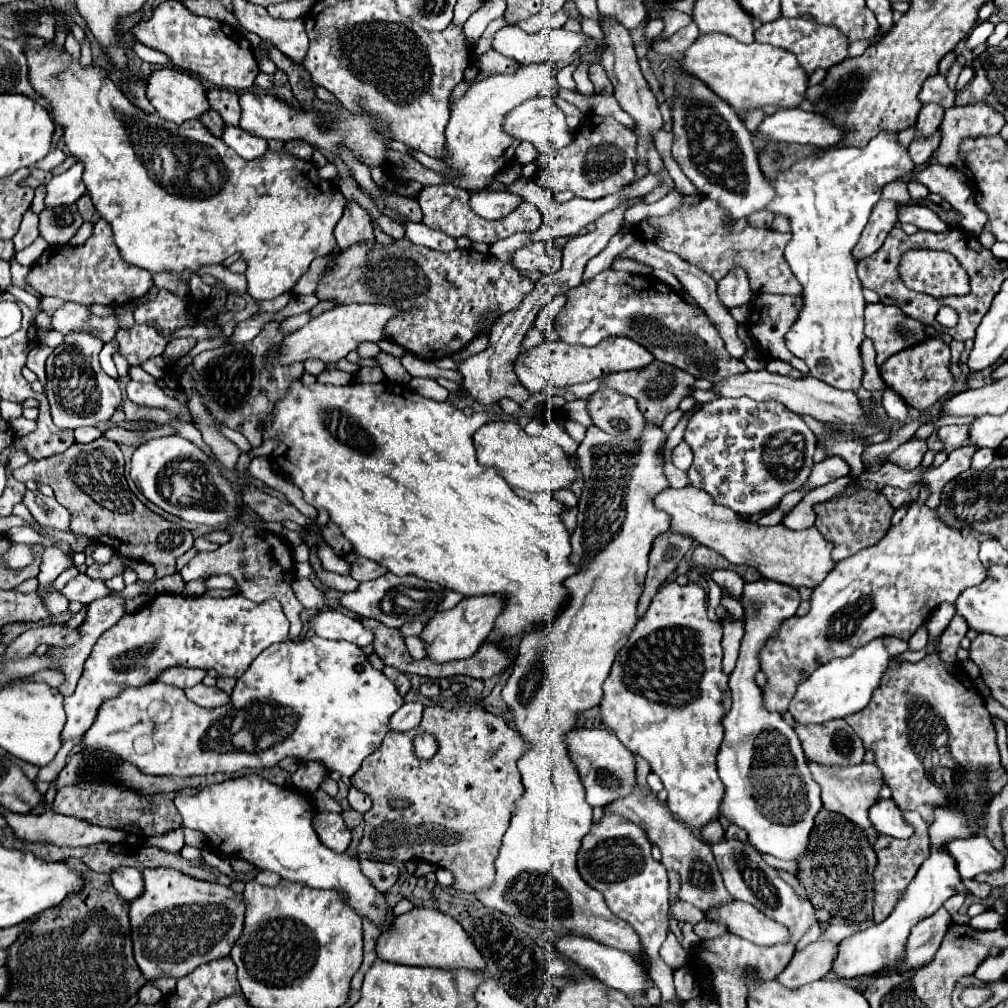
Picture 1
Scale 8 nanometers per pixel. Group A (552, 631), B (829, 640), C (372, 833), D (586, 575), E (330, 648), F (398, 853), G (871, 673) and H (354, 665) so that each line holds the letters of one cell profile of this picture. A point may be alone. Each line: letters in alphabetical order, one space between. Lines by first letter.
A D
B
C F
E H
G

